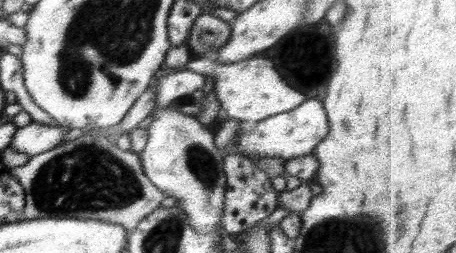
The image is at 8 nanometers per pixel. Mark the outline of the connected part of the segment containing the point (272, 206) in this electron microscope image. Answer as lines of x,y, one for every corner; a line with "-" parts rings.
236,152
224,154
223,169
227,179
221,228
225,235
237,235
276,210
278,193
270,183
271,177
251,159

